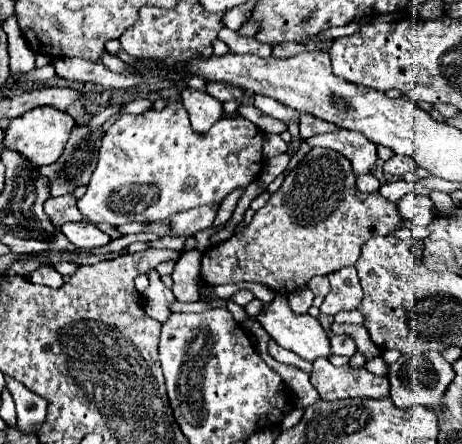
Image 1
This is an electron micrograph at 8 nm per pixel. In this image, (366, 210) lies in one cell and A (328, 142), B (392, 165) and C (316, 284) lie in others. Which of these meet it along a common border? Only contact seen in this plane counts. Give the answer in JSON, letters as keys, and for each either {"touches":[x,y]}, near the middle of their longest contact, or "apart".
{"A":{"touches":[340,154]},"B":"apart","C":{"touches":[316,275]}}

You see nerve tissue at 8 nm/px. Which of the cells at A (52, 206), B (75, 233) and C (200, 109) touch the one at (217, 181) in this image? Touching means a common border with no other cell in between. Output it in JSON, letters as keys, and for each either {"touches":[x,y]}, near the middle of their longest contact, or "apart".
{"A":{"touches":[79,210]},"B":{"touches":[88,221]},"C":{"touches":[190,121]}}

